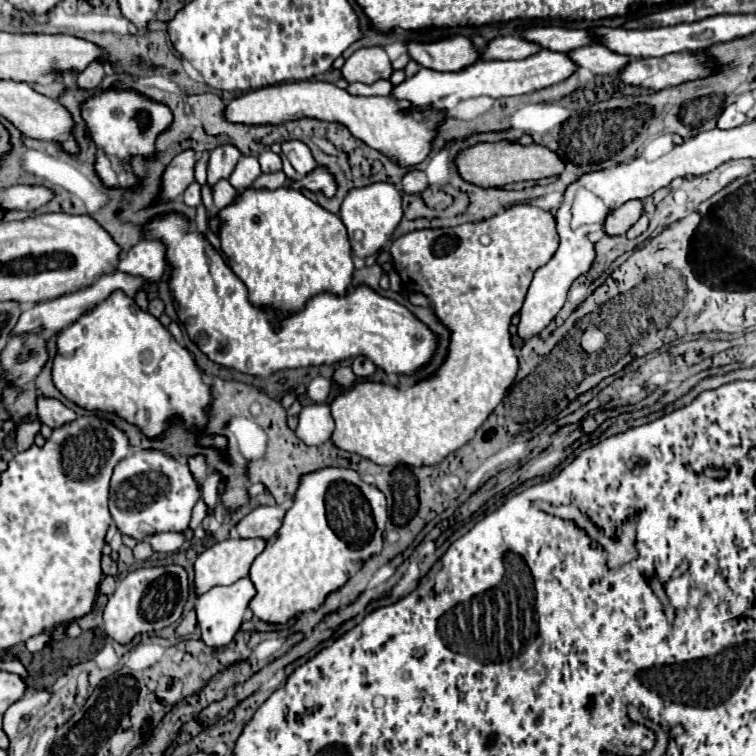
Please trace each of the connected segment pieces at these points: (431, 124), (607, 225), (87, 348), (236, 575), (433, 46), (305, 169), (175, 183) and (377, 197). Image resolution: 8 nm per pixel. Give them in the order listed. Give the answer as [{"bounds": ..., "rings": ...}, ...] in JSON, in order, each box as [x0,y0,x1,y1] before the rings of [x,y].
[{"bounds":[226,80,444,166],"rings":[[[304,80],[304,82],[286,82],[286,84],[252,90],[232,100],[226,108],[226,116],[230,122],[242,122],[242,124],[280,124],[300,116],[340,122],[348,126],[348,130],[358,140],[390,156],[396,164],[414,166],[428,156],[434,128],[444,120],[444,112],[426,110],[422,112],[424,116],[422,120],[414,120],[410,114],[406,114],[408,106],[410,104],[404,104],[404,100],[396,102],[392,98],[382,98],[382,96],[352,96],[330,82]]]},{"bounds":[604,200,642,236],"rings":[[[630,200],[622,204],[620,208],[612,210],[604,222],[604,230],[608,236],[620,236],[626,234],[628,228],[640,218],[642,214],[642,202],[640,200]]]},{"bounds":[52,292,212,436],"rings":[[[112,292],[76,324],[58,332],[52,380],[70,402],[86,410],[114,412],[140,426],[146,436],[158,436],[174,414],[180,414],[186,426],[204,428],[204,410],[212,400],[192,354],[124,292]]]},{"bounds":[194,538,266,596],"rings":[[[260,538],[222,540],[206,548],[194,564],[194,590],[202,596],[214,586],[230,586],[248,576],[250,564],[264,550],[266,542]]]},{"bounds":[406,34,478,72],"rings":[[[460,34],[444,36],[432,42],[410,40],[406,48],[412,60],[424,68],[438,72],[456,72],[478,60],[478,50],[466,36]]]},{"bounds":[282,140,316,176],"rings":[[[286,140],[282,144],[282,154],[288,158],[288,162],[300,176],[306,176],[316,168],[316,160],[312,158],[310,148],[300,140]]]},{"bounds":[162,148,196,200],"rings":[[[188,148],[174,156],[162,178],[162,200],[172,200],[180,196],[194,182],[194,166],[196,166],[194,150]]]},{"bounds":[340,182,402,258],"rings":[[[376,182],[364,188],[354,188],[342,202],[340,218],[348,228],[348,240],[352,246],[352,254],[358,258],[368,258],[376,254],[396,230],[402,218],[402,194],[388,182]]]}]

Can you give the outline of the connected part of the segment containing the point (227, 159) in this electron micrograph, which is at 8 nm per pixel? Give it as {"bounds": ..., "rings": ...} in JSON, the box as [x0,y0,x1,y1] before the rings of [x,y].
{"bounds":[208,144,240,186],"rings":[[[222,144],[216,146],[210,154],[210,164],[208,164],[208,184],[214,186],[220,178],[228,178],[240,158],[240,150],[234,144]]]}

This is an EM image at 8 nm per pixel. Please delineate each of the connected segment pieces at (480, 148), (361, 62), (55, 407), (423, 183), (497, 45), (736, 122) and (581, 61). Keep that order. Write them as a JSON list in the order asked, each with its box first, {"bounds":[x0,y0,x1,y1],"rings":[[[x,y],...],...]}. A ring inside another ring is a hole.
[{"bounds":[454,140,564,188],"rings":[[[500,140],[500,142],[478,142],[458,152],[458,156],[454,158],[454,166],[462,180],[480,188],[498,188],[512,182],[536,182],[548,176],[556,176],[564,170],[564,160],[560,160],[556,152],[536,142],[530,146],[522,146],[518,142]]]},{"bounds":[342,46,392,82],"rings":[[[370,46],[356,50],[342,66],[346,82],[374,82],[378,78],[390,78],[392,64],[384,48]]]},{"bounds":[36,396,76,428],"rings":[[[38,396],[36,406],[38,406],[38,418],[40,418],[40,422],[50,426],[50,428],[58,428],[58,426],[62,426],[62,424],[66,424],[66,422],[76,418],[76,414],[70,408],[66,408],[56,398]]]},{"bounds":[402,168,428,194],"rings":[[[412,168],[412,170],[408,170],[408,172],[404,174],[402,186],[404,186],[404,192],[406,192],[406,194],[420,194],[420,192],[424,192],[426,186],[428,186],[426,174],[424,174],[422,170]]]},{"bounds":[480,36,540,60],"rings":[[[500,36],[486,42],[486,48],[480,50],[480,58],[484,60],[520,60],[536,54],[540,50],[538,44],[526,42],[520,36]]]},{"bounds":[718,104,746,130],"rings":[[[732,104],[732,106],[724,108],[724,112],[720,114],[718,128],[720,130],[730,130],[730,128],[736,128],[736,126],[740,126],[744,122],[746,122],[746,116],[742,112],[738,112],[738,108]]]},{"bounds":[566,44,630,74],"rings":[[[602,44],[574,48],[566,54],[578,68],[588,68],[592,74],[618,74],[630,60],[628,56],[610,52]]]}]

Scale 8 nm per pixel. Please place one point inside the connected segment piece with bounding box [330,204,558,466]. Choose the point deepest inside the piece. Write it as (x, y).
(475, 289)

